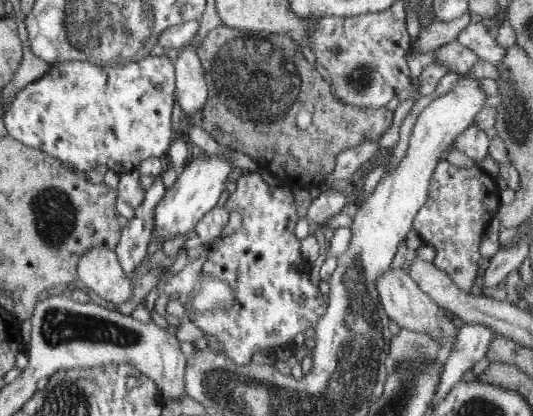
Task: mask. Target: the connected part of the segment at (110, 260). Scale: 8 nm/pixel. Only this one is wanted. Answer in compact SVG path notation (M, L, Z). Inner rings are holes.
M92 247L79 260L80 281L104 300L122 306L132 297L133 285L114 250Z

